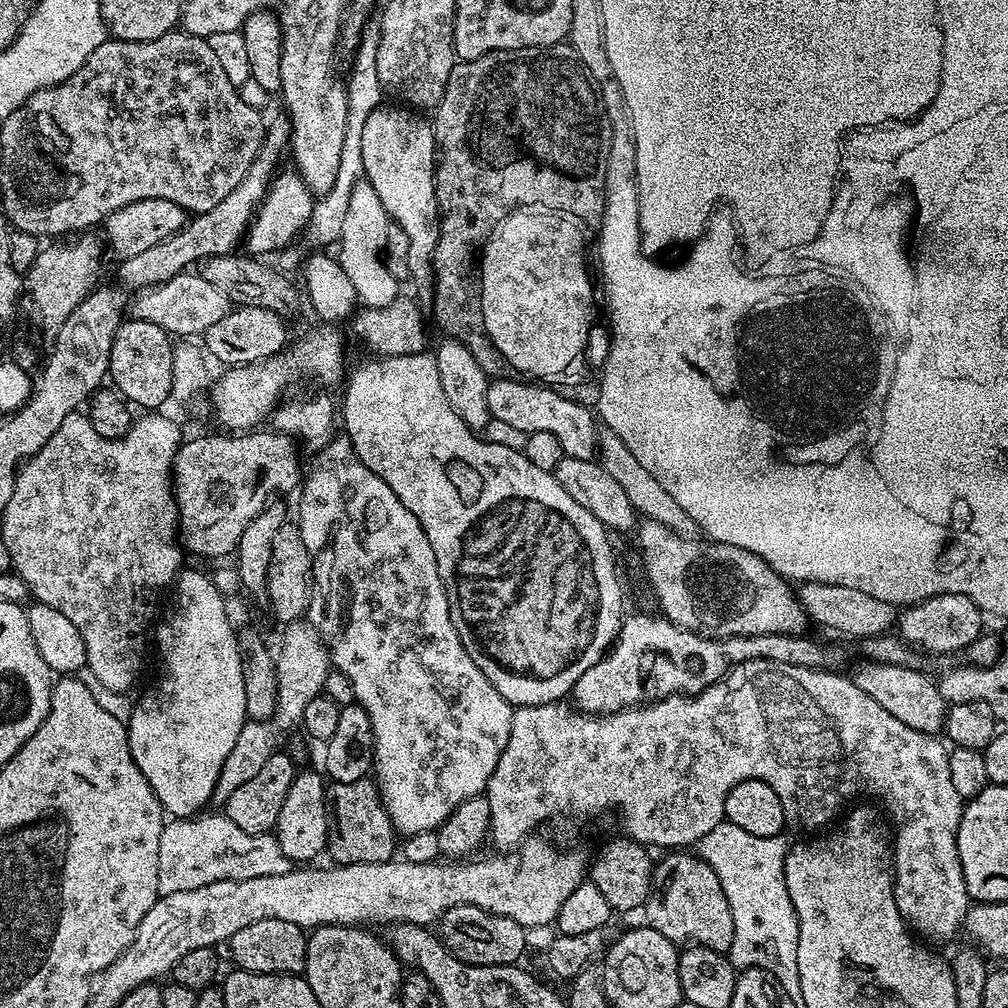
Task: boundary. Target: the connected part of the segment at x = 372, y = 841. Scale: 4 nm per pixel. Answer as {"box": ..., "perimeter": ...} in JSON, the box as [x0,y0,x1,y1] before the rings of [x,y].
{"box":[325,778,398,864],"perimeter":[[[372,778],[358,782],[332,782],[325,787],[326,810],[328,811],[327,855],[333,856],[336,864],[365,864],[366,862],[386,862],[398,852],[398,833],[392,827],[392,819],[380,797],[380,789]]]}

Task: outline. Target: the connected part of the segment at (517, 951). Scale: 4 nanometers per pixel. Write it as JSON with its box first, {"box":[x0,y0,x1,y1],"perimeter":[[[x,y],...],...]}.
{"box":[438,904,527,965],"perimeter":[[[463,904],[444,912],[438,921],[438,935],[460,961],[468,965],[516,964],[526,948],[527,929],[510,918],[482,911],[480,907]]]}

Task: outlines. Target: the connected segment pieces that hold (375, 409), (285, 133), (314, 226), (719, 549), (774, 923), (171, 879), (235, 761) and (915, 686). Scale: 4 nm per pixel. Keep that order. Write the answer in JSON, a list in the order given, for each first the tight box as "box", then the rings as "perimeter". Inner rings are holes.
[{"box":[342,350,626,708],"perimeter":[[[425,350],[418,354],[410,354],[409,356],[385,356],[383,359],[368,359],[372,360],[358,365],[353,372],[351,369],[350,375],[343,385],[343,388],[345,388],[344,412],[342,408],[342,424],[344,420],[344,428],[342,428],[342,432],[343,435],[350,438],[350,442],[354,446],[354,450],[361,462],[370,470],[374,470],[374,474],[378,474],[378,478],[382,478],[382,482],[386,482],[386,486],[390,486],[390,490],[394,490],[394,494],[400,499],[402,506],[406,506],[406,510],[410,510],[410,514],[414,514],[414,518],[418,518],[426,538],[430,538],[430,546],[434,550],[434,558],[438,562],[438,574],[442,578],[444,589],[450,602],[450,618],[454,622],[454,630],[458,630],[458,638],[462,638],[462,646],[466,646],[466,654],[470,654],[470,658],[474,658],[474,666],[478,666],[478,670],[482,670],[482,674],[486,674],[486,678],[490,678],[490,686],[494,686],[494,690],[498,690],[498,694],[502,694],[502,698],[506,698],[508,703],[513,706],[525,708],[535,704],[555,704],[563,701],[565,699],[564,695],[567,692],[569,695],[575,689],[578,678],[582,678],[582,674],[586,674],[586,670],[590,670],[590,666],[598,663],[605,656],[608,649],[612,647],[616,637],[620,634],[620,626],[626,615],[624,596],[620,593],[620,580],[616,577],[616,560],[612,557],[612,544],[608,541],[610,539],[608,529],[604,527],[602,522],[598,522],[598,518],[594,518],[594,514],[590,514],[590,510],[584,509],[583,506],[578,506],[578,502],[574,502],[574,498],[570,498],[570,494],[566,494],[566,490],[562,490],[562,486],[553,473],[546,470],[538,470],[538,466],[534,466],[534,462],[530,462],[530,458],[526,458],[519,447],[511,448],[508,444],[495,444],[492,440],[479,440],[476,437],[479,435],[473,429],[468,428],[466,422],[462,422],[462,418],[458,418],[454,406],[450,406],[450,402],[446,398],[446,390],[442,390],[442,382],[438,378],[436,357],[431,351]]]},{"box":[119,118,292,290],"perimeter":[[[281,118],[267,125],[264,133],[264,141],[254,158],[250,162],[250,170],[214,210],[193,215],[187,221],[186,227],[178,234],[142,250],[142,254],[134,254],[134,258],[119,261],[120,280],[124,284],[133,284],[136,290],[143,290],[153,284],[161,284],[170,278],[174,278],[178,273],[191,269],[192,263],[203,262],[209,257],[235,253],[238,246],[242,244],[248,231],[248,225],[252,222],[252,217],[256,215],[256,209],[264,200],[264,195],[268,193],[268,187],[281,167],[280,155],[287,153],[290,148],[290,137],[292,126],[287,119]]]},{"box":[302,27,382,250],"perimeter":[[[365,27],[360,34],[360,43],[354,49],[356,58],[352,62],[352,74],[346,78],[348,90],[348,113],[346,114],[346,138],[342,142],[342,159],[338,162],[338,178],[334,178],[334,186],[313,207],[312,217],[308,219],[307,225],[302,233],[312,250],[324,250],[327,244],[335,245],[340,239],[342,222],[346,218],[346,206],[350,206],[350,190],[364,176],[362,162],[362,130],[375,108],[381,107],[382,89],[378,82],[378,42],[379,31],[375,27]]]},{"box":[638,519,810,638],"perimeter":[[[645,519],[639,525],[638,533],[640,532],[640,552],[644,555],[644,572],[648,575],[648,580],[652,583],[652,588],[656,591],[656,600],[660,603],[659,611],[663,613],[667,619],[674,621],[679,628],[690,630],[699,636],[711,636],[713,638],[727,638],[729,636],[753,636],[754,634],[790,634],[791,636],[805,635],[804,628],[810,624],[810,619],[805,612],[804,607],[800,605],[800,598],[797,589],[793,587],[789,581],[783,576],[779,576],[777,572],[765,562],[762,558],[758,558],[758,554],[754,554],[750,550],[742,550],[735,548],[729,544],[718,544],[714,540],[705,539],[704,545],[699,548],[695,544],[695,539],[687,536],[679,536],[674,530],[670,530],[666,526],[662,526],[662,522]]]},{"box":[698,822,803,1006],"perimeter":[[[721,822],[718,826],[714,826],[714,830],[710,830],[710,834],[706,834],[700,840],[698,855],[708,863],[710,870],[714,870],[714,874],[718,874],[718,882],[722,882],[722,890],[726,894],[726,902],[730,902],[730,914],[734,914],[734,942],[726,953],[732,962],[732,967],[737,970],[745,968],[766,970],[782,986],[782,990],[790,994],[793,1002],[800,1006],[803,998],[800,993],[798,972],[799,919],[786,888],[784,863],[790,844],[784,839],[783,835],[746,834],[742,826]]]},{"box":[158,814,294,896],"perimeter":[[[197,814],[191,818],[172,818],[167,821],[162,830],[162,838],[158,838],[158,890],[160,896],[166,894],[178,894],[182,890],[198,890],[202,886],[206,886],[210,882],[222,882],[223,880],[245,880],[246,878],[266,878],[270,874],[286,874],[291,872],[294,864],[293,861],[286,858],[286,854],[282,854],[282,850],[278,846],[275,835],[263,832],[262,834],[246,834],[246,830],[242,830],[239,826],[234,826],[234,822],[230,822],[230,818],[223,814],[217,816],[204,816],[208,814]]]},{"box":[211,618,330,806],"perimeter":[[[301,618],[287,625],[283,629],[284,637],[280,640],[280,652],[275,653],[276,673],[278,674],[278,702],[276,712],[267,720],[249,719],[242,726],[242,734],[238,734],[238,742],[234,742],[234,750],[226,757],[224,769],[216,783],[216,789],[211,798],[211,803],[222,806],[245,782],[250,782],[258,770],[278,750],[276,744],[280,736],[287,734],[291,728],[301,727],[304,715],[306,714],[306,702],[310,698],[321,695],[326,682],[326,674],[330,671],[328,649],[320,640],[320,635],[314,630],[314,626],[308,623],[307,619]]]},{"box":[851,662,948,736],"perimeter":[[[863,662],[856,668],[856,673],[851,673],[852,683],[862,690],[862,694],[870,694],[882,710],[894,714],[898,722],[910,726],[910,730],[918,730],[922,734],[935,736],[943,733],[944,719],[948,713],[947,702],[942,698],[939,683],[931,680],[924,672],[919,672],[919,667],[904,664],[873,664]]]}]

